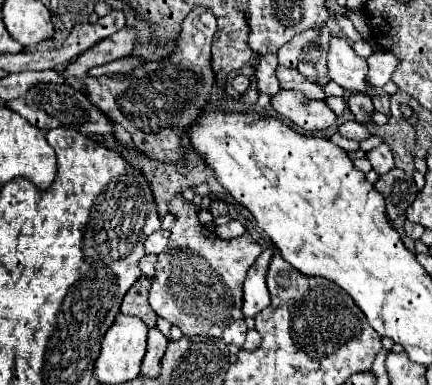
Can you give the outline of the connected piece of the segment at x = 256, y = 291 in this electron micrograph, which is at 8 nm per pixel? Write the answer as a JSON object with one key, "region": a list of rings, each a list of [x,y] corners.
{"region":[[[269,246],[249,268],[249,274],[243,284],[243,306],[241,306],[245,318],[253,318],[257,312],[269,306],[269,290],[267,290],[265,278],[267,278],[267,270],[273,254],[275,254],[275,248]]]}

